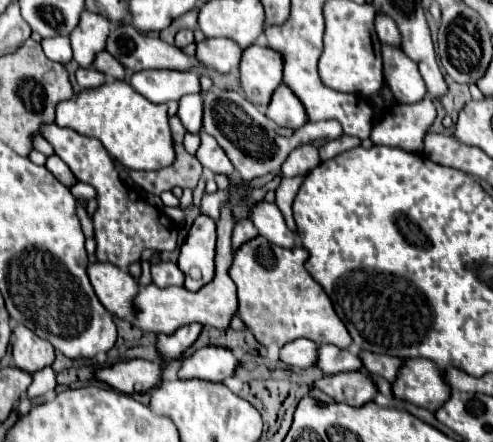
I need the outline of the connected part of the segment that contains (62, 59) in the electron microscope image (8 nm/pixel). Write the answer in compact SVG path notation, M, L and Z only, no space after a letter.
M52 37L52 39L42 39L42 49L44 53L62 65L66 65L72 59L72 49L70 49L70 39L68 37Z

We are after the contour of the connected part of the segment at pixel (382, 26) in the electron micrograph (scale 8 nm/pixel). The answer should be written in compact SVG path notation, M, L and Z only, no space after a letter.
M376 15L376 33L380 37L382 43L386 45L392 45L392 47L402 47L402 37L400 37L400 31L396 27L396 23L388 17L388 15Z

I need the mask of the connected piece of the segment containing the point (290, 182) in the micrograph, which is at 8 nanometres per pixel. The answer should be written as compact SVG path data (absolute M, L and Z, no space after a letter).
M284 177L280 187L276 189L276 205L280 207L284 221L286 221L290 231L296 231L296 225L294 225L294 219L292 219L292 201L294 201L302 181L304 181L304 177L292 177L292 179Z

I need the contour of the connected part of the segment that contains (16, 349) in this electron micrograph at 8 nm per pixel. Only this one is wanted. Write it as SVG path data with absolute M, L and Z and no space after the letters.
M22 325L14 327L14 335L16 335L16 341L12 345L12 357L16 367L32 375L54 363L54 347L50 343L46 343L44 339L38 339Z

